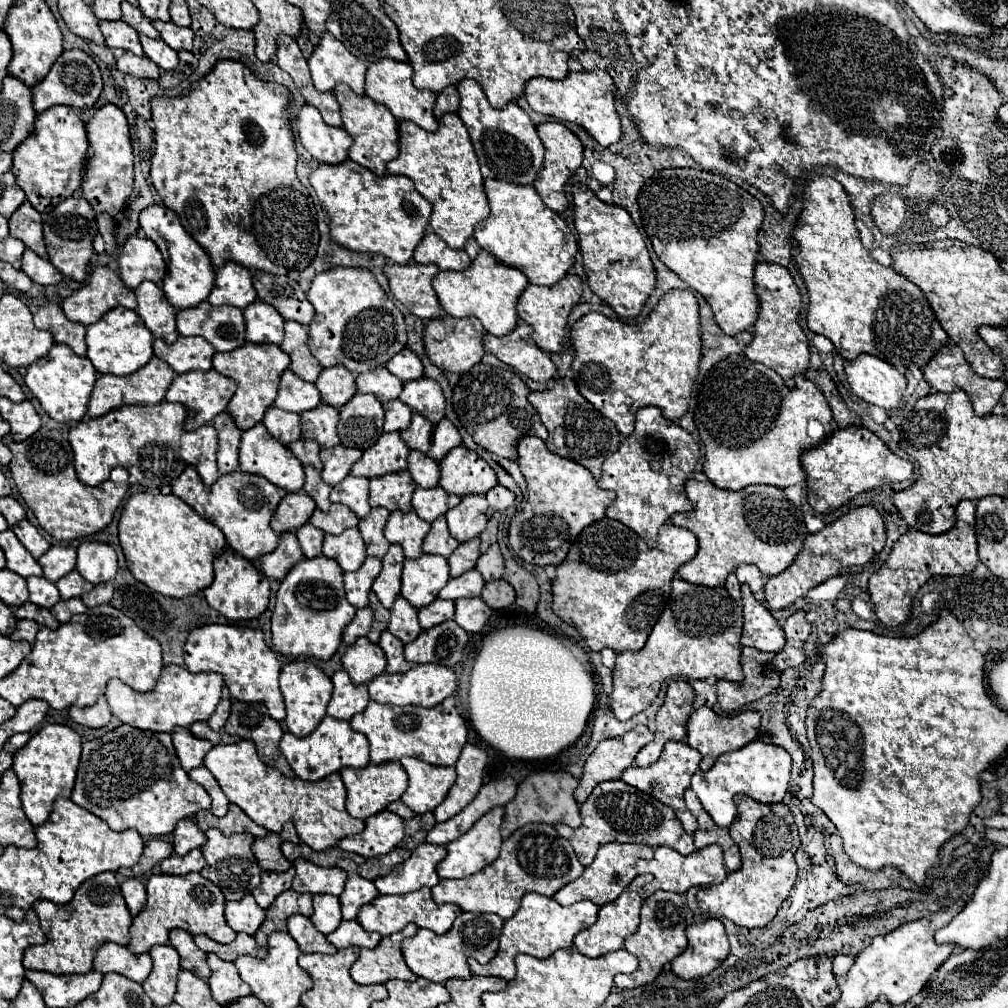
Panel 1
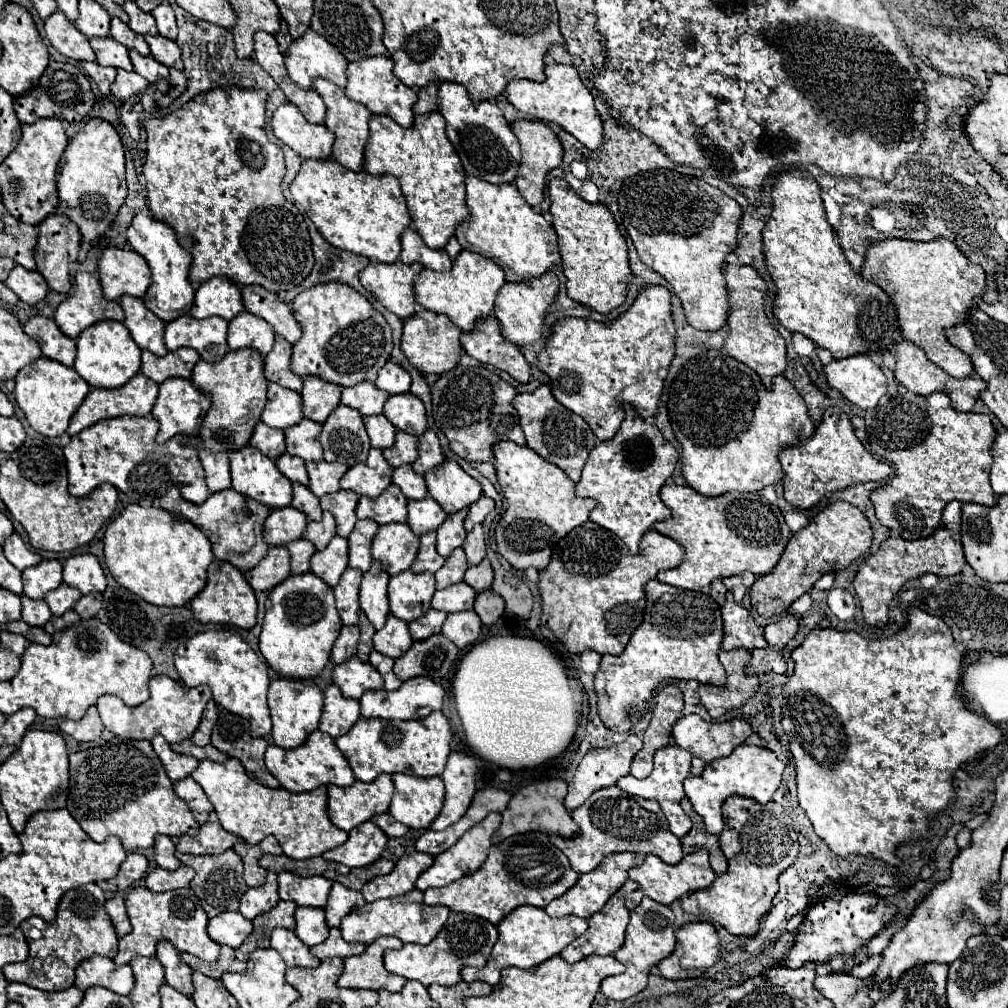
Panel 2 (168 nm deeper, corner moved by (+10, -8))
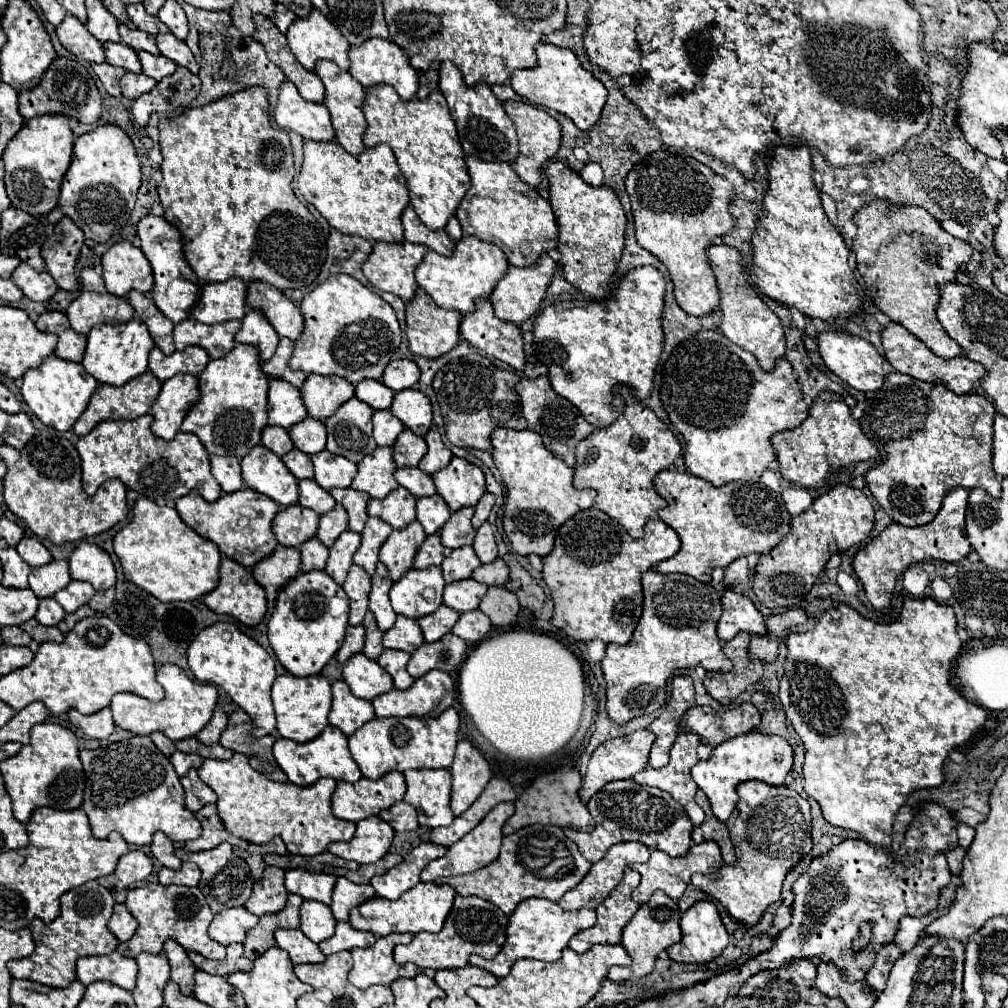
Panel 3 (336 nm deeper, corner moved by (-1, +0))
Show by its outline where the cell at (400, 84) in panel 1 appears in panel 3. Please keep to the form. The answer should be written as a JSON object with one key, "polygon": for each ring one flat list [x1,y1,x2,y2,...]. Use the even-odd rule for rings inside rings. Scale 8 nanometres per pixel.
{"polygon":[[380,37,364,41,358,47,350,47,348,57,350,57,352,77,358,83,362,83,366,89,374,87,374,85,390,85,390,87,396,89,396,93,400,95,402,101,410,101,412,97,416,97,418,87,420,87,418,73,410,67,408,59,406,59,406,53,394,41,386,41,386,39,380,39]]}

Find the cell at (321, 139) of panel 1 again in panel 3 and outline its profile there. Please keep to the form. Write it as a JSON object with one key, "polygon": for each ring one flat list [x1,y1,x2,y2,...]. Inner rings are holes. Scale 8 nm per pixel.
{"polygon":[[284,81,280,87,274,121,278,123,278,127,286,127,300,133,306,141,330,143,336,139,328,109,324,105,302,99,298,89,290,81]]}

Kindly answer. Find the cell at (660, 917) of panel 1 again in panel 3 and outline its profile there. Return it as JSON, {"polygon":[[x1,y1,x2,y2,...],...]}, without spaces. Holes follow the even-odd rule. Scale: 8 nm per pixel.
{"polygon":[[662,891,654,893,650,897,650,901,640,905,640,909,634,913,634,917,628,921,628,925,622,933,622,947,632,957,632,965,610,969,608,979,614,981,614,983,624,983,624,981,630,981,630,979,642,979,642,977,650,975,652,969,654,969,654,961,656,961,658,953,680,941,680,935,682,935,680,933,680,915,682,913,676,907,676,903]]}

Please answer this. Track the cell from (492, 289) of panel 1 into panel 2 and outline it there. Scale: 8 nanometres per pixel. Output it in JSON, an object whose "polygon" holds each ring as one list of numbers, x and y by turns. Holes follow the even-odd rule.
{"polygon":[[463,249,449,271,437,273,433,269,423,269,413,283,415,301,433,313,447,315,461,331,471,331,477,317,489,317,493,313,493,301,499,289,505,285,505,273,495,265,495,261]]}

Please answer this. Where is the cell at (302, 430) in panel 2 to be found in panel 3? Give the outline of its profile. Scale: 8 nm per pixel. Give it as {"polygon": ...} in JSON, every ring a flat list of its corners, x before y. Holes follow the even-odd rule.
{"polygon":[[306,417,304,421,296,423,294,427,290,427,290,437,294,441,294,445,308,453,320,453,326,447,326,429,322,421,314,421,312,417]]}

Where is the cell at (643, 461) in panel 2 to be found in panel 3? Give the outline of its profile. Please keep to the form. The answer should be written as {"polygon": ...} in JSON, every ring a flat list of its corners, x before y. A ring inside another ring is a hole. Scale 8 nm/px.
{"polygon":[[622,387,620,395,626,401,626,411,618,417,618,421,606,429,596,429,590,437,578,443,574,487,596,489,596,507,622,523,634,539,642,539,646,521,666,505,666,499,654,489,654,477,678,459,682,445,656,417,656,413,642,405,628,387]]}

